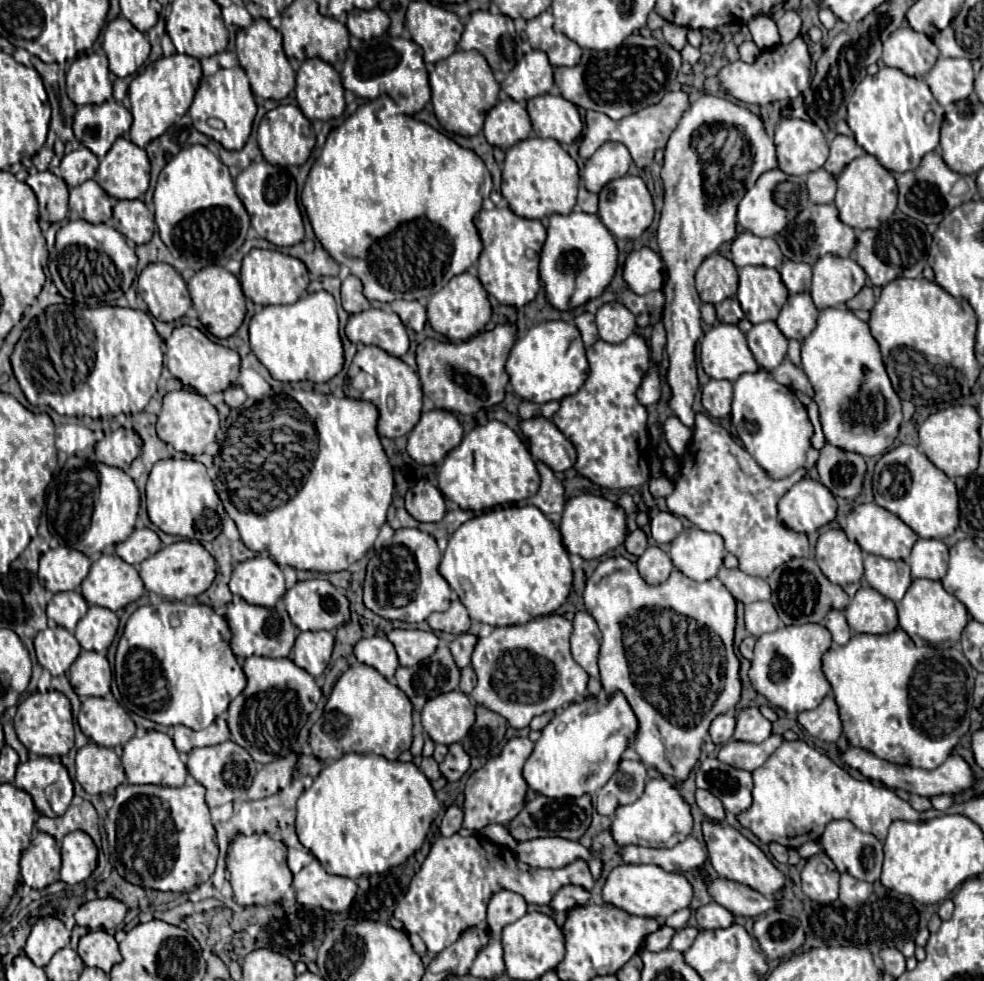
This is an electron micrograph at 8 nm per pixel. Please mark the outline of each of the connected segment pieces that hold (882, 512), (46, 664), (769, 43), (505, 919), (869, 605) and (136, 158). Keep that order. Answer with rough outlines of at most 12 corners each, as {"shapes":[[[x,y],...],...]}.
{"shapes":[[[876,503],[844,531],[862,551],[908,561],[918,535]],[[58,625],[34,639],[38,663],[64,675],[80,653],[76,637]],[[758,13],[746,27],[760,51],[780,45],[776,23]],[[494,893],[488,905],[488,933],[500,937],[504,925],[526,911],[522,895]],[[860,587],[844,611],[854,633],[892,633],[896,607]],[[120,137],[94,181],[138,199],[150,181],[146,151]]]}

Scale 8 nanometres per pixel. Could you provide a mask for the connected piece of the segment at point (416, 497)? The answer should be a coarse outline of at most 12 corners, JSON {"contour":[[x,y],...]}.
{"contour":[[422,479],[406,493],[416,521],[442,521],[444,497]]}

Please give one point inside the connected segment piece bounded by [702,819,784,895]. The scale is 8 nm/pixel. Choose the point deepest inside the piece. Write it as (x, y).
(734, 857)

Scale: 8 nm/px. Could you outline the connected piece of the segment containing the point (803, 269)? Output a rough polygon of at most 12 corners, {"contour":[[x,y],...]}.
{"contour":[[784,261],[780,275],[788,291],[810,289],[812,267]]}

